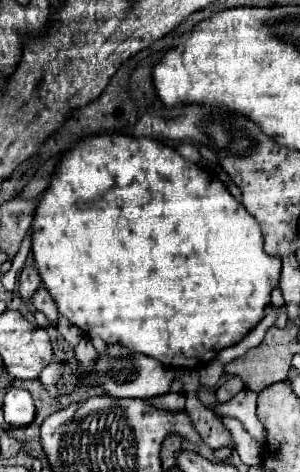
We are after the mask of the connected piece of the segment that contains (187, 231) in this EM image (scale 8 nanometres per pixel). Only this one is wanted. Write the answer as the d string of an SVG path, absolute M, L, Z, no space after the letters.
M102 132L90 138L82 138L60 156L60 162L54 168L50 184L44 190L32 218L32 256L44 288L56 302L58 314L78 326L86 338L100 338L106 344L126 346L128 350L148 354L150 358L156 358L170 368L194 368L196 364L206 364L214 360L222 348L240 342L262 320L264 306L270 302L270 292L280 280L282 264L276 256L266 254L258 222L240 202L234 200L234 196L216 176L212 178L210 172L194 162L184 160L174 148L164 146L154 138L120 132Z

